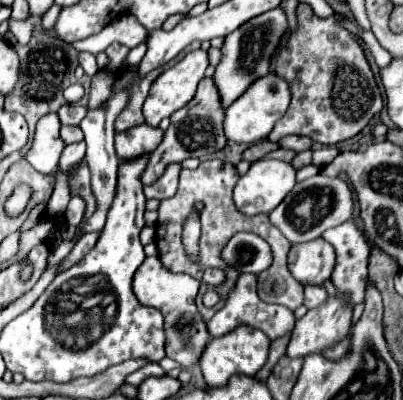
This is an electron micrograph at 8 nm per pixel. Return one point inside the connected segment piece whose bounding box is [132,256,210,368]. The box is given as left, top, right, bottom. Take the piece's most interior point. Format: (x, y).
(186, 334)

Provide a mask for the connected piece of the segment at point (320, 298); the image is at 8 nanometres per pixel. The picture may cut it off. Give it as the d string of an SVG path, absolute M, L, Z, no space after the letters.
M312 284L304 286L304 306L306 308L316 308L318 304L324 304L326 296L328 294L326 294L324 286L312 286Z

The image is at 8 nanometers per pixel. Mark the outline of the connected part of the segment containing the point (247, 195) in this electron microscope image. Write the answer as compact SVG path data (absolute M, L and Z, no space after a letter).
M264 158L254 162L250 170L240 176L234 188L234 202L244 214L268 214L288 196L294 184L296 170L292 164Z

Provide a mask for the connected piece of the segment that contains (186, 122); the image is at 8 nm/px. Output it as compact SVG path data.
M204 78L200 82L196 96L192 98L192 102L188 102L186 108L180 108L178 112L174 112L170 116L170 120L172 122L170 122L170 128L164 132L162 144L148 156L146 170L140 176L142 184L154 184L156 178L162 176L164 168L172 162L182 162L186 158L206 158L206 154L210 156L228 146L228 138L226 138L224 126L222 126L224 124L224 108L222 108L220 94L218 94L218 88L212 78Z

